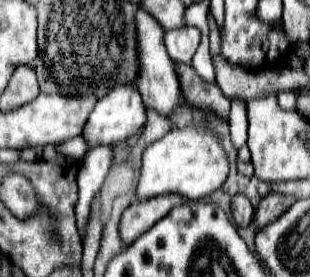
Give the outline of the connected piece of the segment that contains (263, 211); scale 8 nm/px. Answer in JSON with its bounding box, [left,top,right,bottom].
[254,195,294,231]

